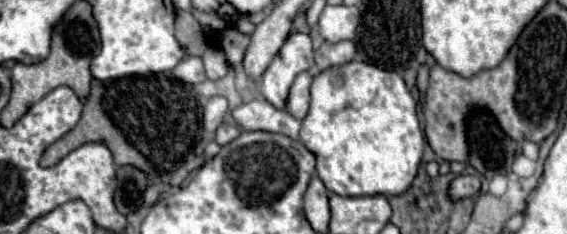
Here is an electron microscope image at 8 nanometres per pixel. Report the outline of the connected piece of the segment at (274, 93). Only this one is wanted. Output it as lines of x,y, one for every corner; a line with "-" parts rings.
304,33
288,37
260,77
260,95
276,109
284,109
294,77
312,67
314,51
310,37

